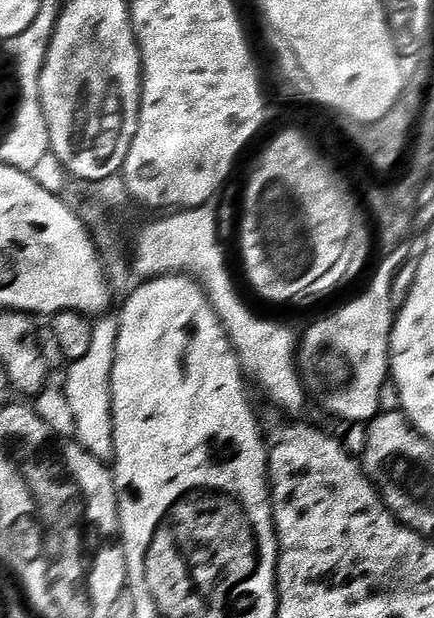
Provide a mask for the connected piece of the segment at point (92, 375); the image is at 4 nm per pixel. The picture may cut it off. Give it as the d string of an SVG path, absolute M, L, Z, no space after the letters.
M101 317L94 322L91 333L91 346L83 357L72 360L64 372L63 389L67 393L67 401L71 405L71 413L75 417L75 439L82 449L91 453L106 465L112 464L115 453L115 437L113 436L113 366L117 356L119 341L118 320Z

